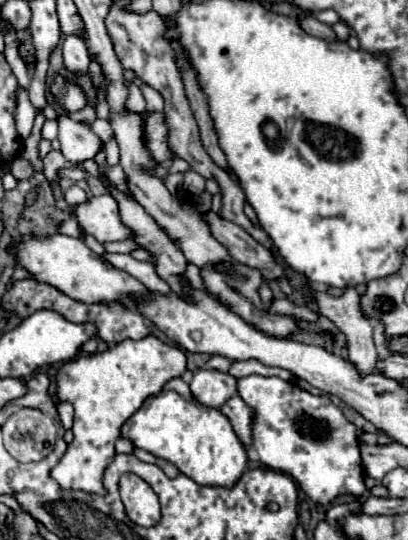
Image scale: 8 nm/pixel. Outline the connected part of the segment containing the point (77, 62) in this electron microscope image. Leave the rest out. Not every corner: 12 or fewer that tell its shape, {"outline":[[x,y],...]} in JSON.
{"outline":[[65,37],[63,65],[71,75],[89,67],[89,51],[79,37]]}

